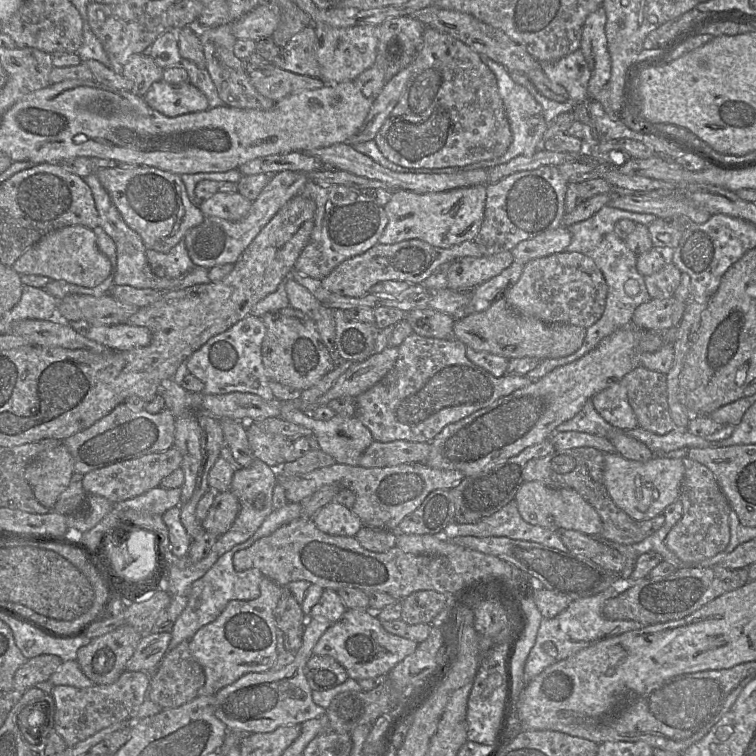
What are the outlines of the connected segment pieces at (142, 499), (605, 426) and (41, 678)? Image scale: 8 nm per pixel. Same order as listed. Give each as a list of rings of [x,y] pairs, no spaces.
[[[156,487],[137,497],[115,503],[116,510],[134,510],[163,515],[173,507],[181,504],[181,488],[164,489]]]
[[[592,399],[572,419],[558,425],[555,433],[565,431],[585,432],[593,435],[607,437],[613,433],[614,426],[608,423],[595,409]]]
[[[42,654],[28,659],[17,669],[13,679],[15,690],[26,691],[37,683],[49,681],[63,661],[53,654]]]

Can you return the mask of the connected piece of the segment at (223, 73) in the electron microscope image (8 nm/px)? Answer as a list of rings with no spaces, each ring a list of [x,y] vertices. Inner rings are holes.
[[[223,24],[198,30],[206,59],[206,69],[225,105],[241,109],[270,110],[276,102],[266,98],[256,90],[250,80],[249,73],[242,65],[242,60],[234,54],[234,45],[237,39],[232,33],[231,26],[232,24]]]

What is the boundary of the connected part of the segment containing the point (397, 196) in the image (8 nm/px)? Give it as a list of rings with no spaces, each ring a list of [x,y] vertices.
[[[486,185],[460,187],[426,194],[408,190],[391,192],[391,199],[383,207],[388,223],[379,238],[381,244],[420,239],[436,247],[448,248],[464,241],[474,240],[484,220]]]

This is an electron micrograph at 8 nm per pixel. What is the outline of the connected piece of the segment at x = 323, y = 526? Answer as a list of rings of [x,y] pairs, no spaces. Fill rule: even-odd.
[[[335,501],[322,507],[313,521],[320,531],[333,536],[355,537],[363,526],[352,510]]]

